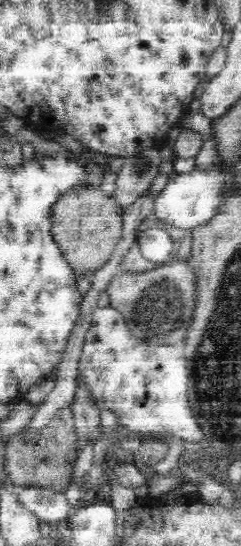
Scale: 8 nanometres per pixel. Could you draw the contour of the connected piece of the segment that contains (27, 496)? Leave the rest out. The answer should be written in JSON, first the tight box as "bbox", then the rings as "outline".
{"bbox":[18,487,73,525],"outline":[[[23,487],[18,495],[19,503],[28,507],[40,522],[53,525],[63,520],[68,521],[72,515],[73,509],[62,492],[50,488]]]}

